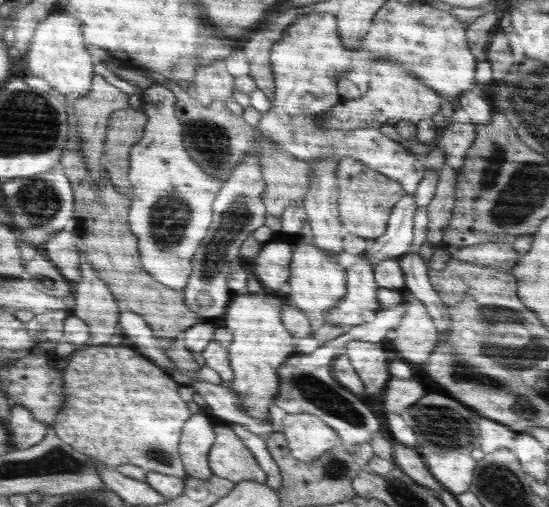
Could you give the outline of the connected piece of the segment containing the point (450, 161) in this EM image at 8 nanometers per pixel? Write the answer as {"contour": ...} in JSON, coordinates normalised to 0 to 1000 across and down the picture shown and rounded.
{"contour":[[[827,241],[803,266],[794,292],[807,292],[811,325],[823,327],[836,347],[845,325],[845,312],[865,272],[867,247],[862,243]]]}

